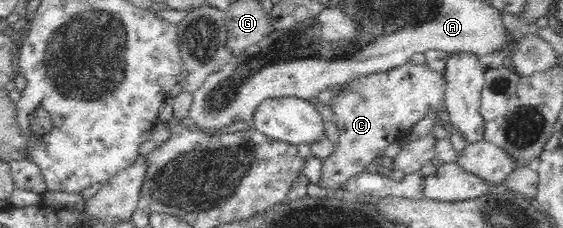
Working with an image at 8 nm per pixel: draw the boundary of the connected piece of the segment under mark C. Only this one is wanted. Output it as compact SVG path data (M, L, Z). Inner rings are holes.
M413 62L380 75L368 76L347 83L350 90L335 97L331 110L337 120L339 144L334 152L323 160L322 188L331 192L344 189L352 176L371 168L380 152L392 146L399 138L407 137L416 123L430 112L444 110L446 82L440 73L434 73L426 65Z

